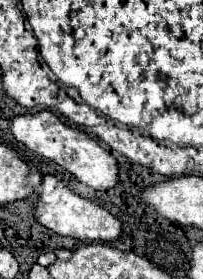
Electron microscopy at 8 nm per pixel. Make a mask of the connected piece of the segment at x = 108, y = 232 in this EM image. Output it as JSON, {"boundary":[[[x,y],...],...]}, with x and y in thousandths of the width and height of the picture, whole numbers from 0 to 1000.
{"boundary":[[[217,631],[217,645],[207,645],[207,695],[177,731],[177,781],[236,824],[256,824],[296,846],[374,853],[374,860],[552,867],[552,860],[591,853],[591,839],[601,839],[601,796],[532,746],[365,695],[276,631]]]}

